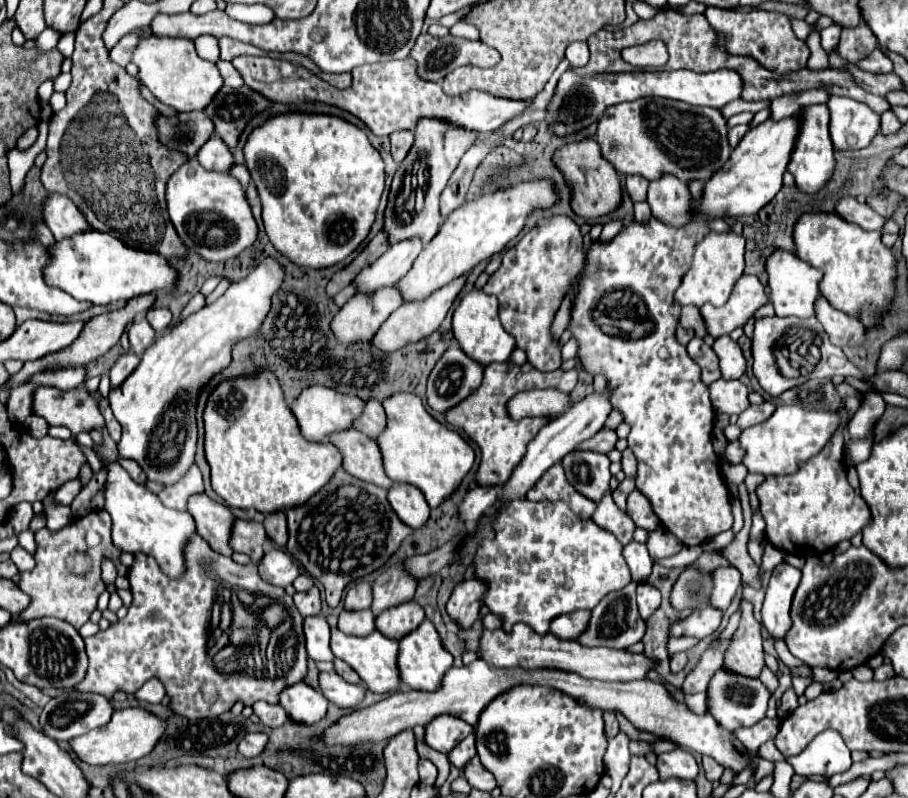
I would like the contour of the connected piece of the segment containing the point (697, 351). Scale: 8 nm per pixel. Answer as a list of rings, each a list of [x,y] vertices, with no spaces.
[[[694,337],[688,343],[688,355],[700,365],[700,369],[702,369],[702,381],[706,385],[710,385],[710,383],[714,383],[714,381],[718,381],[722,377],[720,369],[718,369],[718,355],[702,339]]]

